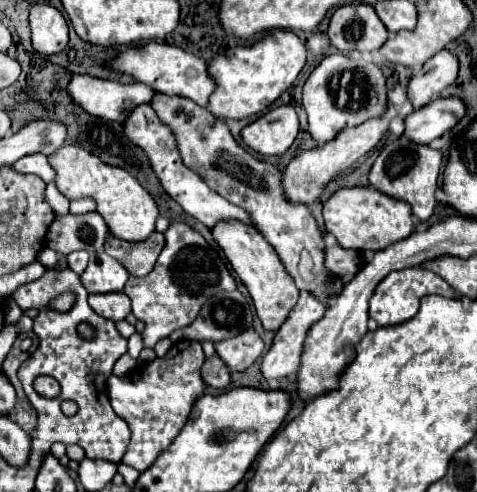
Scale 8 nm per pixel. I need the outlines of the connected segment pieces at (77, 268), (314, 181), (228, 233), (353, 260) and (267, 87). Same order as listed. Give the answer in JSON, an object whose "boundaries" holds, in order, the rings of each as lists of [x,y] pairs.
{"boundaries":[[[[75,251],[75,253],[67,255],[67,263],[69,263],[69,267],[71,267],[77,275],[81,273],[81,269],[87,267],[87,259],[89,259],[89,253],[85,253],[85,251]]],[[[389,101],[383,117],[367,119],[367,123],[361,123],[359,127],[343,129],[335,139],[331,139],[331,143],[323,143],[323,145],[317,145],[313,149],[307,149],[307,151],[301,151],[299,155],[295,155],[283,171],[283,193],[287,195],[287,201],[303,203],[303,205],[315,203],[323,195],[323,191],[331,179],[335,179],[341,171],[355,165],[365,153],[369,153],[383,139],[383,135],[389,131],[389,123],[393,117],[397,117],[397,109]]],[[[223,219],[221,223],[215,225],[215,229],[211,229],[211,235],[217,241],[217,245],[225,251],[225,257],[239,275],[241,283],[247,287],[263,327],[267,331],[277,331],[287,319],[289,311],[295,307],[299,289],[295,287],[293,279],[287,275],[275,249],[263,239],[259,231],[255,231],[255,227],[239,223],[237,219]]],[[[341,245],[325,247],[325,267],[339,277],[353,277],[363,267],[363,255]]],[[[273,31],[247,47],[233,47],[223,55],[213,57],[209,73],[217,81],[217,89],[209,99],[207,109],[219,119],[245,119],[263,113],[273,101],[287,91],[305,67],[307,49],[291,31]]]]}

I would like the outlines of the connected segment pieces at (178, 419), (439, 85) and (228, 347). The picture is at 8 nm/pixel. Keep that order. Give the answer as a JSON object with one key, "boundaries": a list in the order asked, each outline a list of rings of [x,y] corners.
{"boundaries":[[[[185,339],[175,343],[165,357],[155,359],[149,365],[139,365],[131,375],[111,375],[107,379],[111,407],[131,429],[131,441],[121,463],[135,467],[137,471],[147,471],[159,453],[173,443],[187,423],[195,401],[207,393],[207,383],[201,379],[203,361],[205,355],[201,343]]],[[[443,49],[433,59],[429,59],[421,71],[413,75],[407,87],[407,95],[415,109],[423,107],[427,103],[427,97],[439,95],[445,87],[453,85],[457,81],[459,73],[459,59],[451,51]]],[[[255,331],[239,333],[237,337],[215,343],[217,355],[225,361],[231,371],[245,371],[263,353],[263,339]]]]}

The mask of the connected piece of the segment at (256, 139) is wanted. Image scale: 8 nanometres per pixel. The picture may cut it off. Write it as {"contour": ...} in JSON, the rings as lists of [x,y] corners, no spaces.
{"contour":[[[281,105],[241,131],[243,141],[261,155],[283,155],[299,133],[299,119],[291,105]]]}

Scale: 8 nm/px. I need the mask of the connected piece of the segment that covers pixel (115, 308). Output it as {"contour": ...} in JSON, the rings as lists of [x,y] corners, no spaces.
{"contour":[[[125,293],[89,295],[89,305],[93,311],[111,321],[121,321],[131,313],[131,299]]]}

